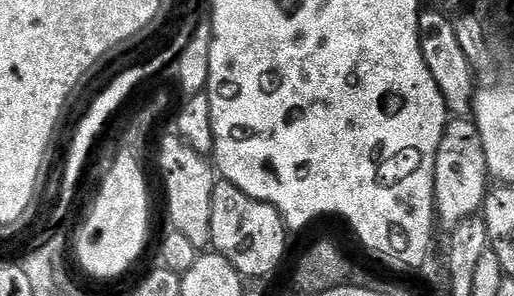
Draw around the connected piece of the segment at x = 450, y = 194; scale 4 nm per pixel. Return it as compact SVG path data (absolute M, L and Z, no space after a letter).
M454 117L445 123L445 131L439 140L434 172L434 200L436 217L446 222L446 227L467 220L467 216L478 213L485 205L485 195L491 189L487 168L487 156L483 156L483 140L477 125L468 117Z

